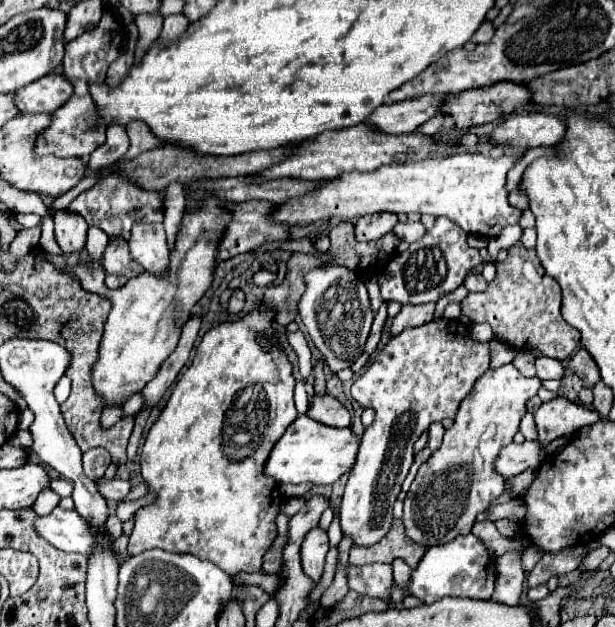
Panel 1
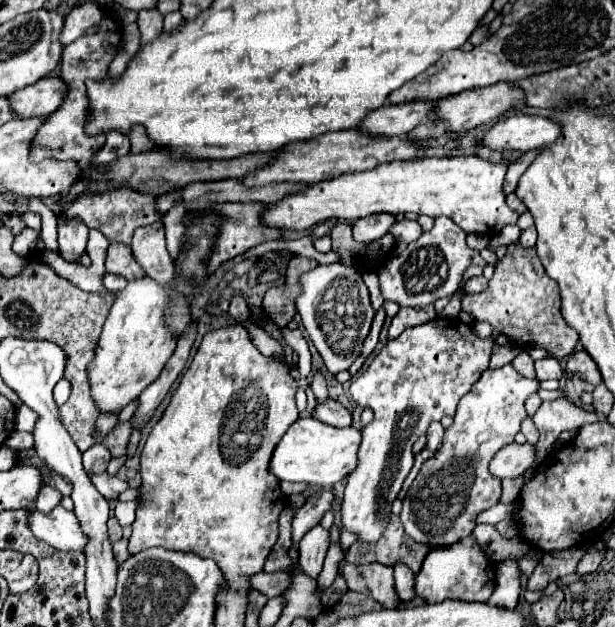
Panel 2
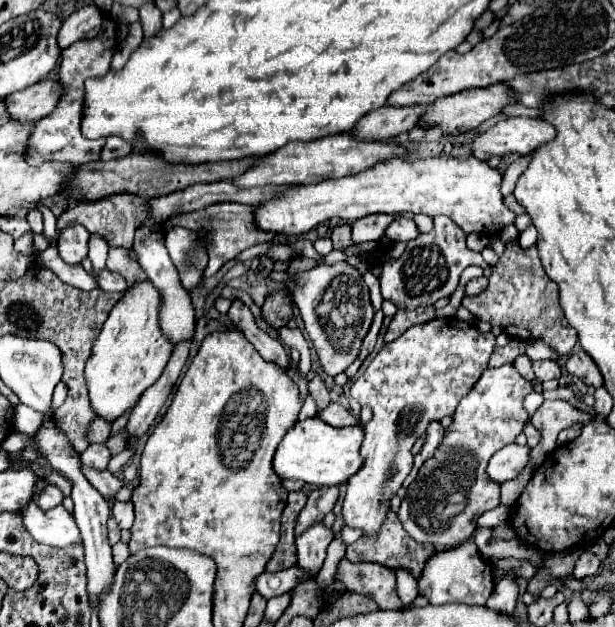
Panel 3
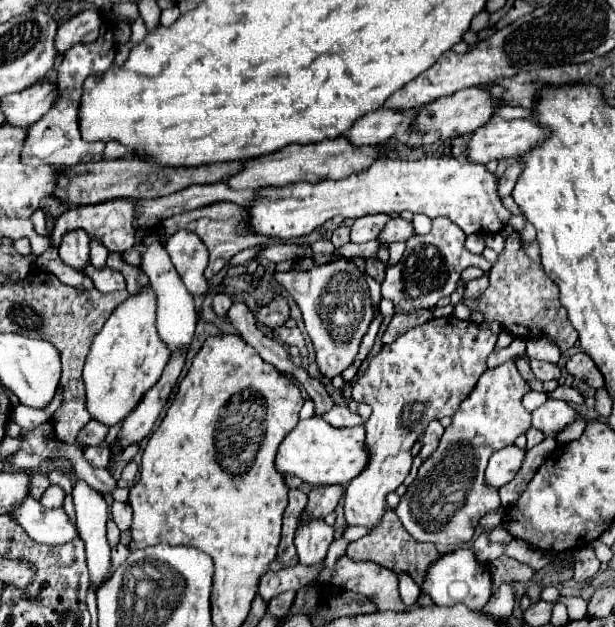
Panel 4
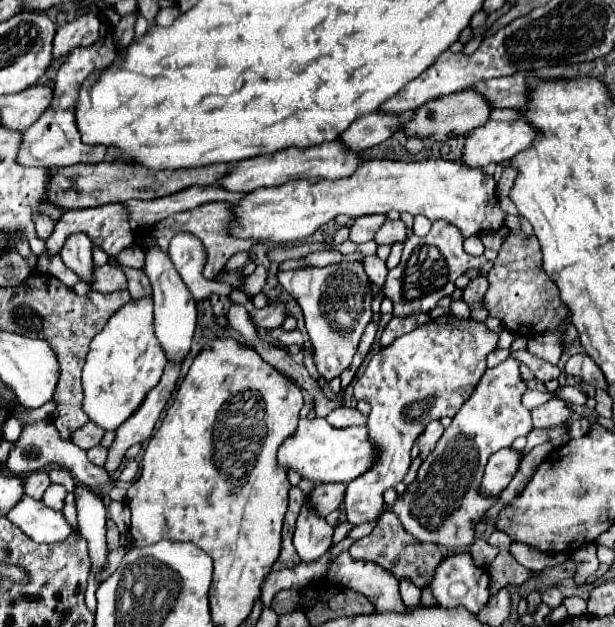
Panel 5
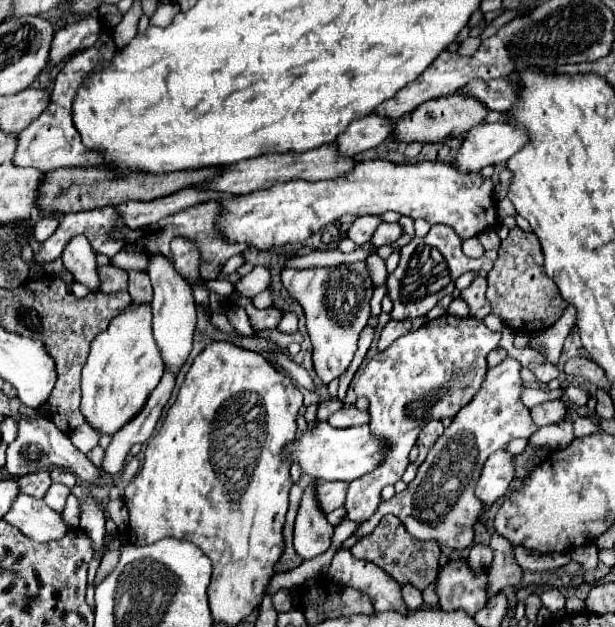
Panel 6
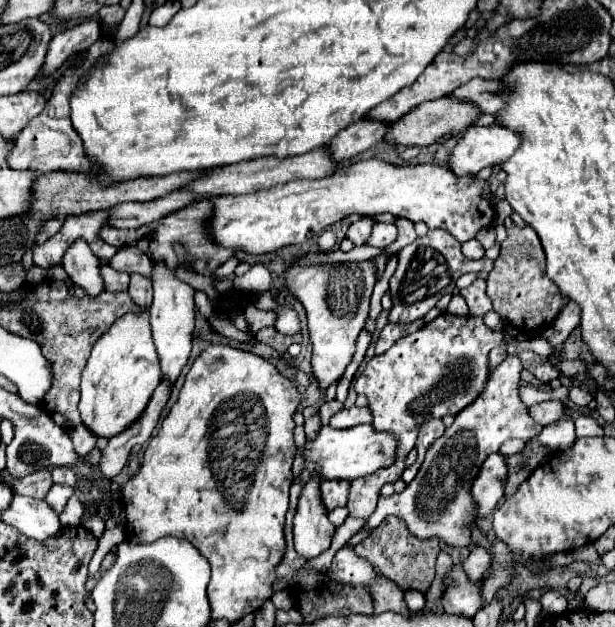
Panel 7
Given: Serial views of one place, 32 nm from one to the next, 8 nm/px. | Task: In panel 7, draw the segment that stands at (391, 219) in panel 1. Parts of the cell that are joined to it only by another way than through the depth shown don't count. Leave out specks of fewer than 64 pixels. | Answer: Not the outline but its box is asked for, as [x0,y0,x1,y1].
[348,218,374,246]

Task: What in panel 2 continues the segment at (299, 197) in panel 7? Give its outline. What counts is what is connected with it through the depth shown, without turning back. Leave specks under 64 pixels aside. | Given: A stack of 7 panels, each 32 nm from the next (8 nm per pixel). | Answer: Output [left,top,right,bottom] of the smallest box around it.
[262,156,518,238]

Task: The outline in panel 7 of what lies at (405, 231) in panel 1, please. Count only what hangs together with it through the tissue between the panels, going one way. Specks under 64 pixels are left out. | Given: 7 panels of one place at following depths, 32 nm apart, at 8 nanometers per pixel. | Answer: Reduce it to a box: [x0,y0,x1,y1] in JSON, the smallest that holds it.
[366,222,398,248]

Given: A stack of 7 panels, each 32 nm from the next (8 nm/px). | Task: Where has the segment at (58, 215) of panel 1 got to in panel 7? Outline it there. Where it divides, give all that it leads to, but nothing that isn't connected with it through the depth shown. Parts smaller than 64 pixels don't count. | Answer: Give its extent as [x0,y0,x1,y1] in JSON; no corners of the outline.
[62,242,104,296]

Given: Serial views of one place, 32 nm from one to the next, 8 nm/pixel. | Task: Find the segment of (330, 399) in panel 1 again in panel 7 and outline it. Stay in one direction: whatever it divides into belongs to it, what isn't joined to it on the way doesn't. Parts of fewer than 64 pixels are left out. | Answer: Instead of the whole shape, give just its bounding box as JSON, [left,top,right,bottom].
[330,408,372,428]

